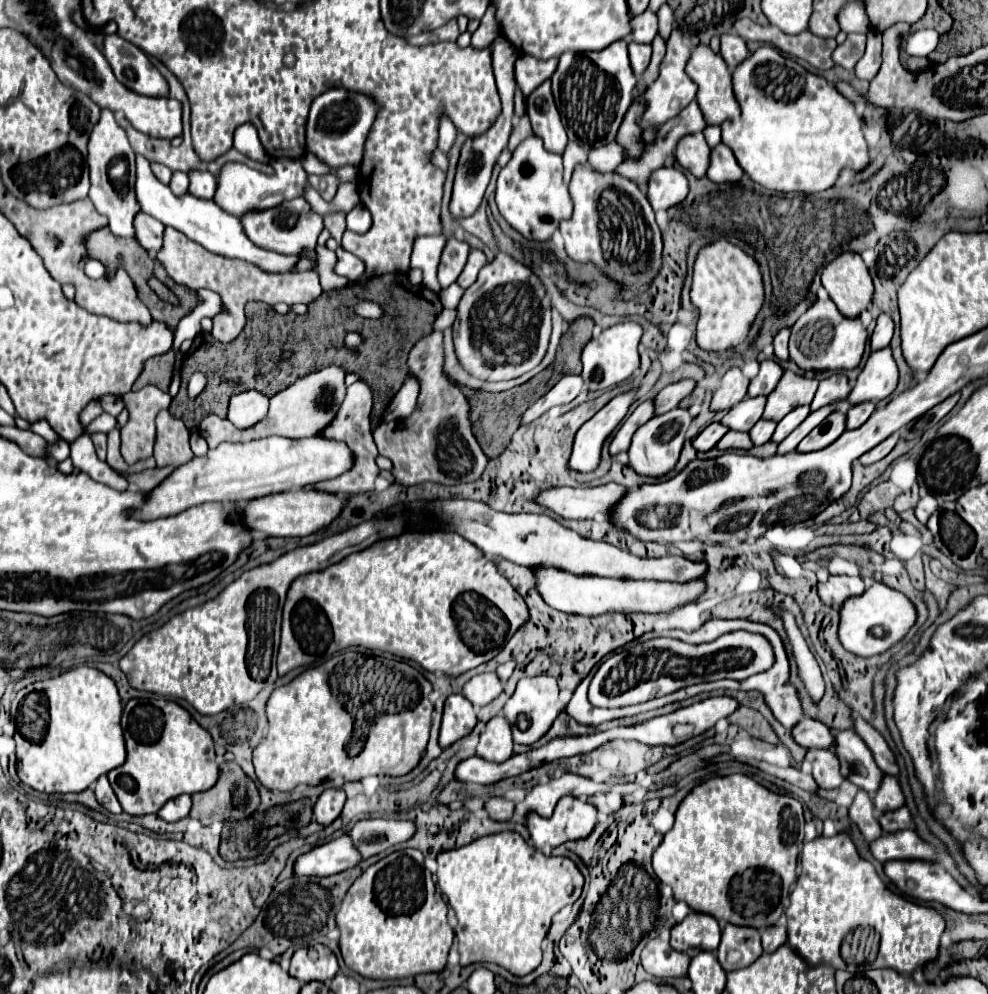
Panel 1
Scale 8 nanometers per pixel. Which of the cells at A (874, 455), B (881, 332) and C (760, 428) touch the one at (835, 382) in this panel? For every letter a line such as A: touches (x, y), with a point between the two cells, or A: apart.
A: apart
B: apart
C: apart

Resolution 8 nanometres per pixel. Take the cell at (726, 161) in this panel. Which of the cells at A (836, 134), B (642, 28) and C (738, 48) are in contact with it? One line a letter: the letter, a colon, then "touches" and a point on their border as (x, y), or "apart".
A: touches (734, 156)
B: apart
C: apart

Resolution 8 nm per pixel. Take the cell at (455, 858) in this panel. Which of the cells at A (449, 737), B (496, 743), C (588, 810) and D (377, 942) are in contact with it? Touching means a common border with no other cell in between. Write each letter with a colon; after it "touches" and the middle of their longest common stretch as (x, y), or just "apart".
A: apart
B: apart
C: touches (534, 845)
D: touches (441, 894)

